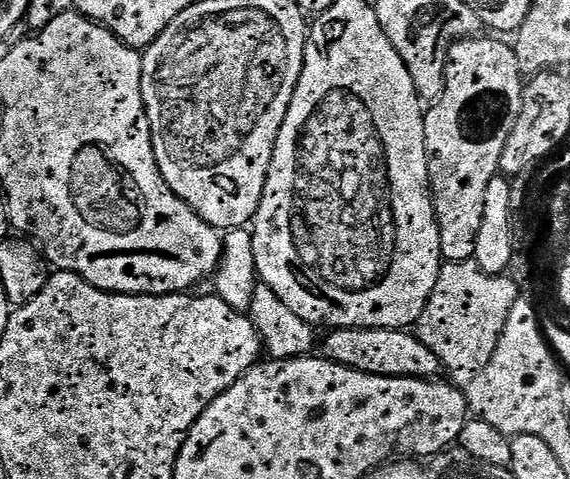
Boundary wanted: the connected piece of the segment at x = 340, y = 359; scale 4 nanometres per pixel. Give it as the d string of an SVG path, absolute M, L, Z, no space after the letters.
M382 327L372 329L333 329L325 339L324 358L332 359L335 363L342 363L344 367L353 367L364 375L403 375L410 379L428 379L442 374L443 368L440 359L427 345L423 345L416 334L405 329L388 331Z

